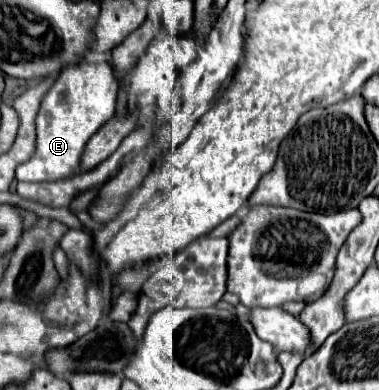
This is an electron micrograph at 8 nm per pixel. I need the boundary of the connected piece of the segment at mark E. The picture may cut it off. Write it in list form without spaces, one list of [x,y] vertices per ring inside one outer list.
[[[80,62],[80,66],[66,68],[40,104],[36,116],[36,152],[16,168],[16,180],[48,182],[72,176],[80,166],[80,156],[90,136],[114,116],[116,94],[118,80],[110,62]]]

